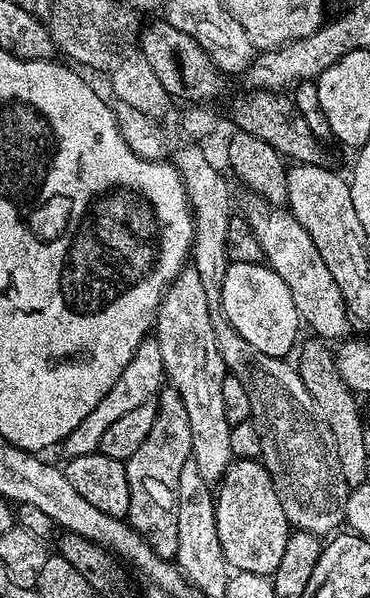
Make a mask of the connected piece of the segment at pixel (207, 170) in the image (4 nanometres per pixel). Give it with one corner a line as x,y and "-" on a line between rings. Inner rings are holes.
203,146
180,147
176,151
174,166
184,183
192,214
196,220
196,231
192,235
190,263
202,281
213,321
214,335
218,349
225,359
227,370
250,393
251,422
257,429
261,453
259,459
271,475
275,492
278,493
282,511
291,528
314,533
321,537
333,534
345,522
344,505
350,492
339,462
334,437
328,423
322,419
319,409
302,385
302,377
295,366
288,364
287,358
266,357
238,337
238,333
228,324
224,310
220,307
220,290
228,268
226,253
226,229
234,214
232,191
220,171
204,156

